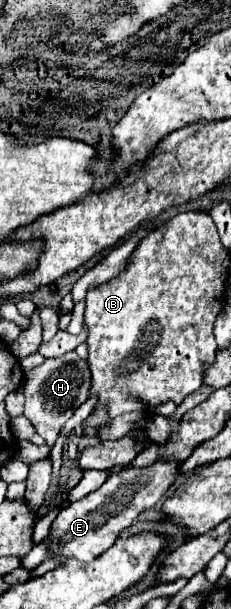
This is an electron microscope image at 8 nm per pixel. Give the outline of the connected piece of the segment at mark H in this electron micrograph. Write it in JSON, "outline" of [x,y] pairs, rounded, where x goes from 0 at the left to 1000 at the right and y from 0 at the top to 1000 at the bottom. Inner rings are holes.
{"outline":[[[303,575],[251,588],[199,588],[147,608],[104,611],[104,631],[87,631],[87,637],[78,637],[113,650],[104,683],[139,693],[156,709],[190,719],[190,739],[208,745],[216,745],[225,729],[242,726],[260,706],[277,703],[286,690],[381,654],[390,627],[398,627],[398,617],[390,617],[381,591],[346,588],[320,575]]]}

